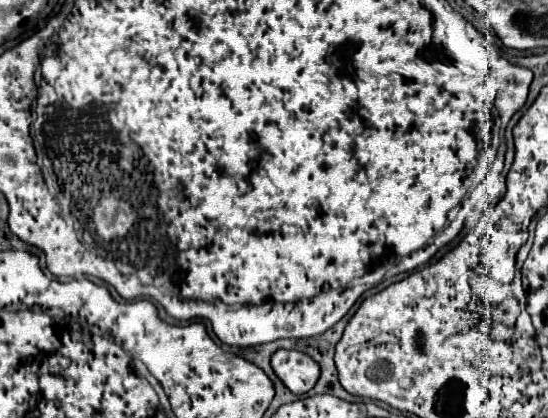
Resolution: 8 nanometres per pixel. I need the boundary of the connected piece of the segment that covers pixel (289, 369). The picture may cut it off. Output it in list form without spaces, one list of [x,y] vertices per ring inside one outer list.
[[[279,349],[271,357],[271,367],[283,385],[295,393],[305,395],[319,379],[319,365],[305,353]]]

